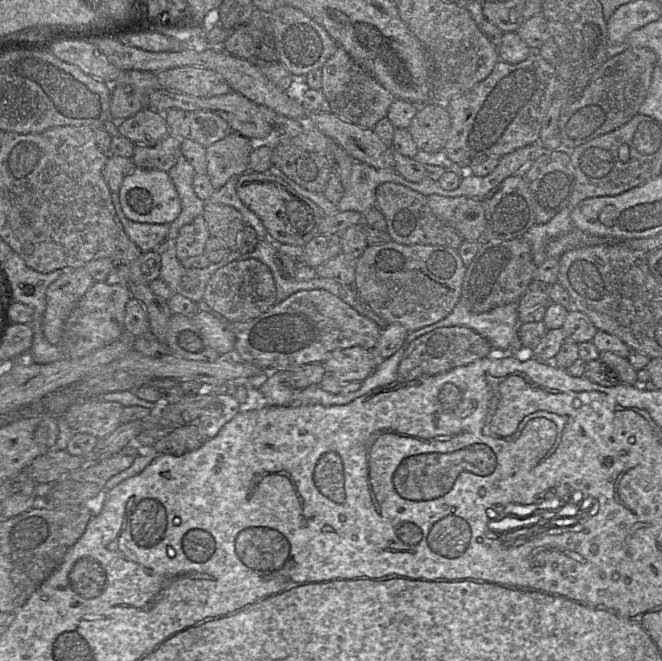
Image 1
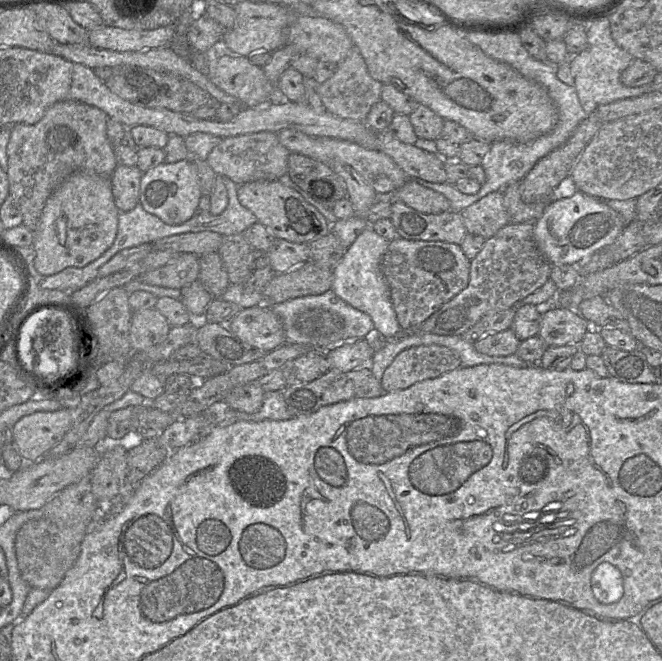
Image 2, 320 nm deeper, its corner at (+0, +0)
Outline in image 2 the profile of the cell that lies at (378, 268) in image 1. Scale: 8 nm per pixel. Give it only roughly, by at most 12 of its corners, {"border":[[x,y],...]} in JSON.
{"border":[[396,238],[382,272],[401,330],[468,286],[457,244]]}

